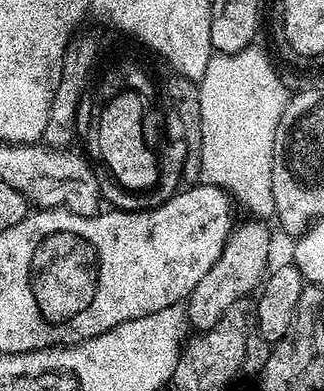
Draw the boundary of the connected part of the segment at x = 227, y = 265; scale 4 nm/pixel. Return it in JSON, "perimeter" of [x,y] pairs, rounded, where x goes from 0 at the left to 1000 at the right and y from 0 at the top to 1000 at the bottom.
{"perimeter":[[[769,558],[753,573],[728,570],[701,604],[694,629],[682,639],[682,660],[657,670],[657,680],[596,731],[586,757],[571,770],[577,790],[577,824],[605,852],[645,844],[670,834],[682,803],[719,783],[725,767],[762,767],[772,747],[815,724],[830,696],[824,673],[836,665],[836,583],[833,570],[799,558]]]}

